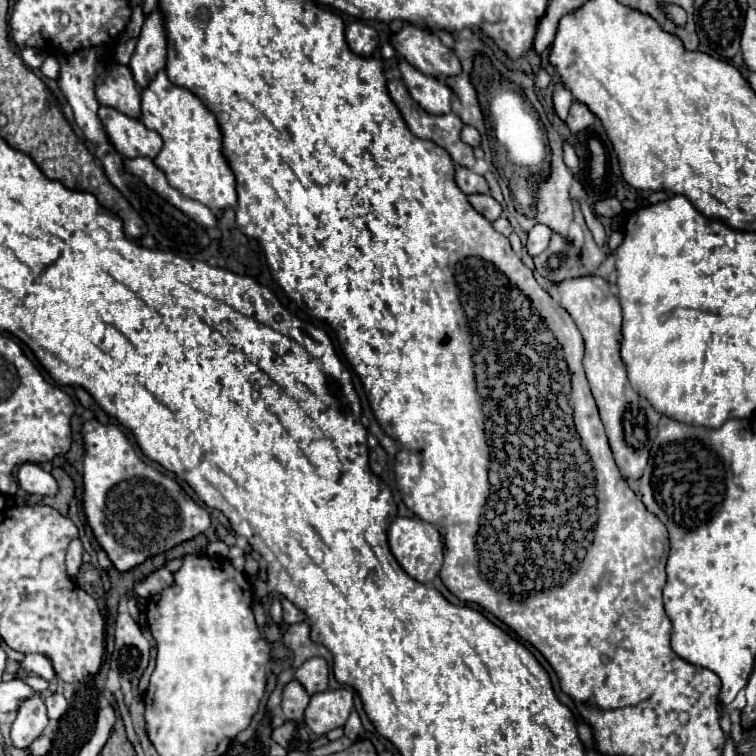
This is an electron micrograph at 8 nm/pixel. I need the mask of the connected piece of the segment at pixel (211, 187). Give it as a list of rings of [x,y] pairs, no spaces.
[[[165,69],[157,73],[149,87],[141,89],[141,121],[147,129],[163,137],[163,149],[155,157],[155,165],[165,173],[167,181],[183,195],[201,201],[211,209],[227,209],[235,205],[235,175],[223,155],[223,133],[215,115],[185,87],[169,83]]]

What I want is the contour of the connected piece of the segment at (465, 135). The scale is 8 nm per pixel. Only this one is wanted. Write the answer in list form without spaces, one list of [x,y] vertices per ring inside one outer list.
[[[465,125],[463,131],[461,131],[461,139],[463,139],[467,145],[471,145],[471,147],[479,147],[479,131],[477,131],[475,127]]]

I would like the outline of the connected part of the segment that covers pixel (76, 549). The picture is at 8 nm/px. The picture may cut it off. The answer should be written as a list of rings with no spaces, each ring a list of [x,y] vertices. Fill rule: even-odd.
[[[77,537],[69,543],[69,549],[67,549],[67,575],[71,579],[75,579],[79,567],[81,567],[81,555],[83,555],[83,543]]]

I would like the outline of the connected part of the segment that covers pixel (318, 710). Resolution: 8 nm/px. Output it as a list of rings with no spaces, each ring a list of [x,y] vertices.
[[[335,689],[311,697],[305,709],[305,723],[315,735],[325,735],[335,727],[343,727],[353,709],[353,691]]]

